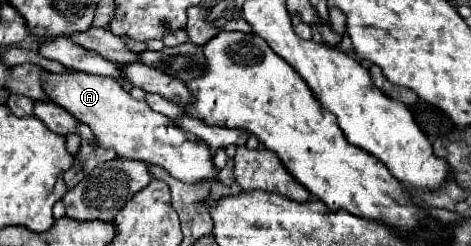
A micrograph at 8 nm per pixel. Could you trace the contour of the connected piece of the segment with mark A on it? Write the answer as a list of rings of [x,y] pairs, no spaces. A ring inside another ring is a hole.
[[[67,69],[65,73],[47,71],[41,81],[49,101],[57,103],[77,121],[91,127],[99,145],[115,149],[119,157],[159,165],[169,175],[185,183],[217,179],[209,147],[195,135],[181,131],[181,127],[177,127],[169,117],[149,109],[147,103],[133,99],[119,81],[73,69]]]

